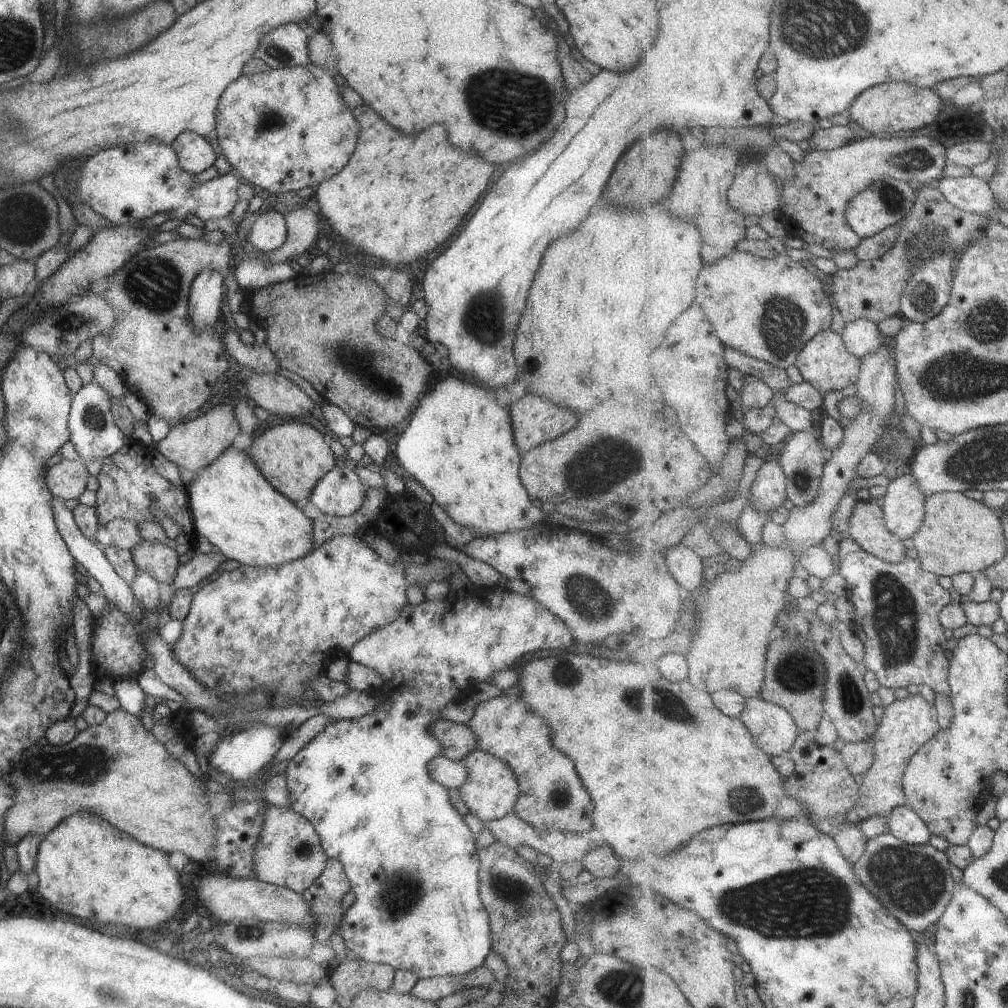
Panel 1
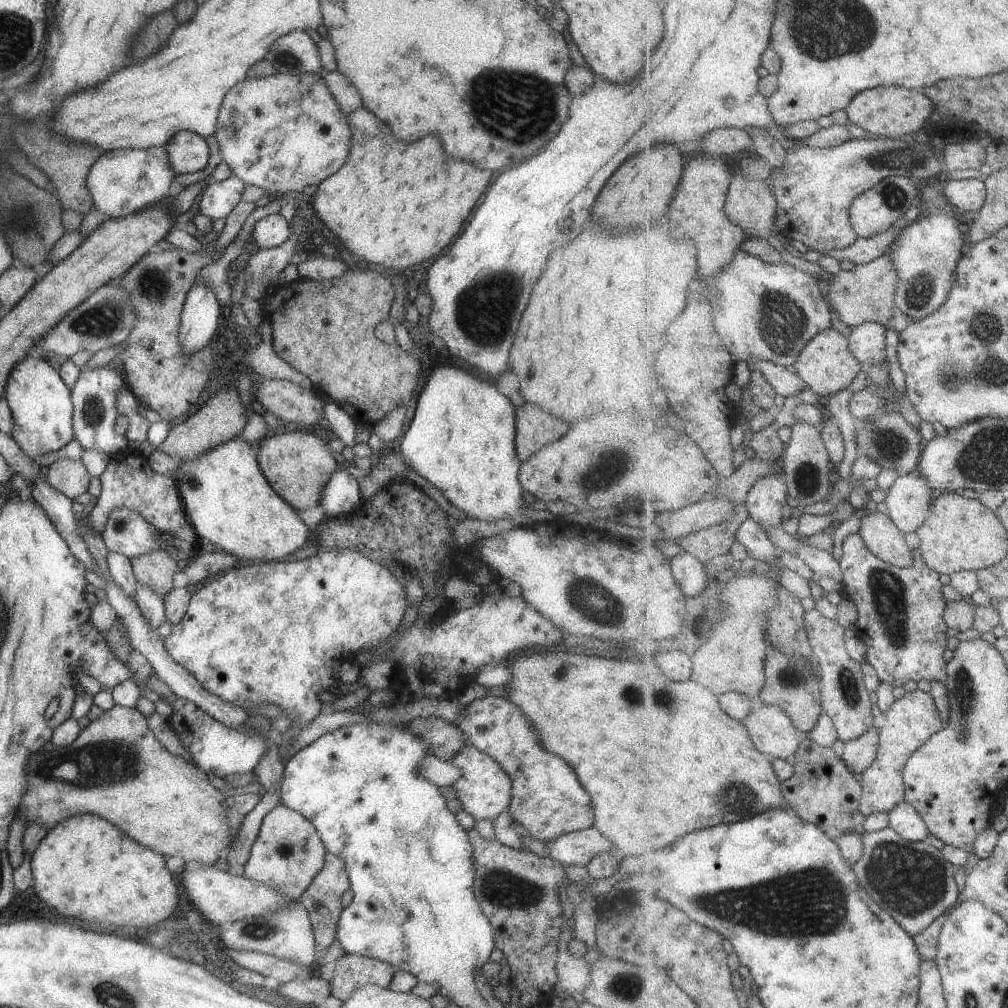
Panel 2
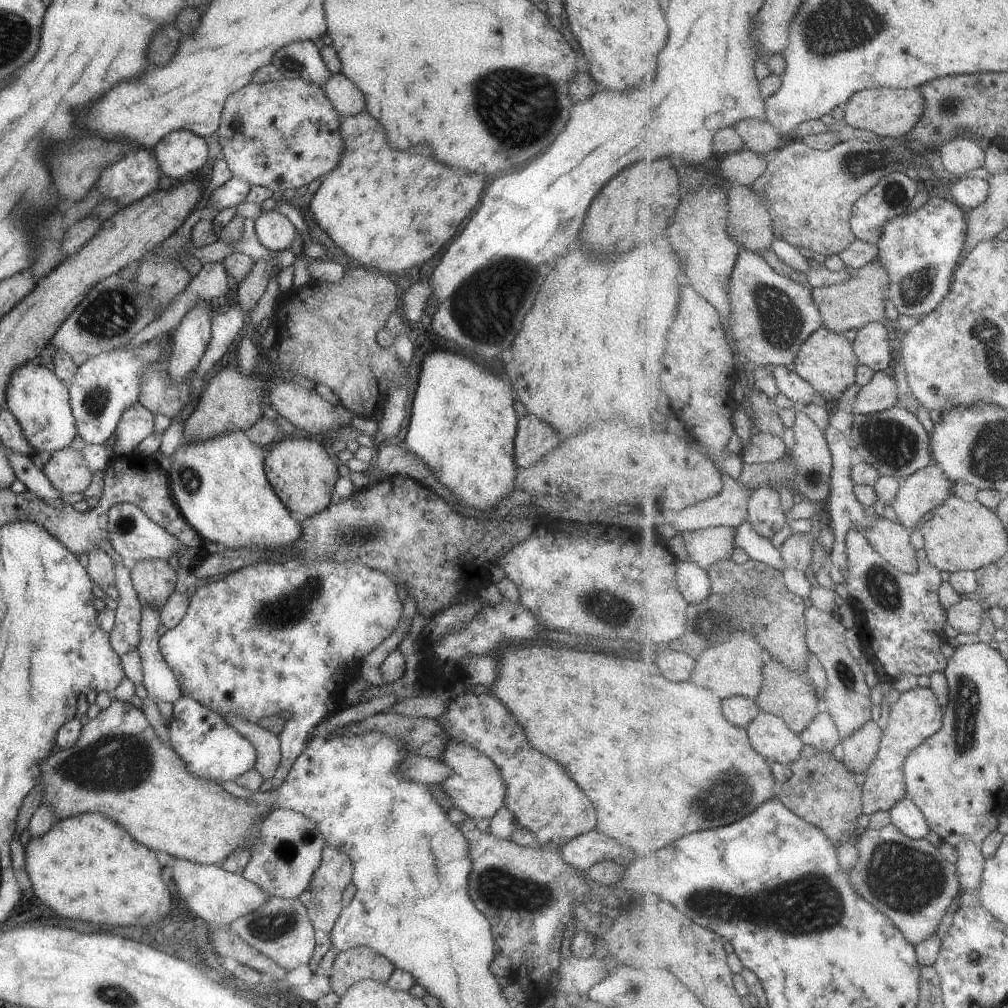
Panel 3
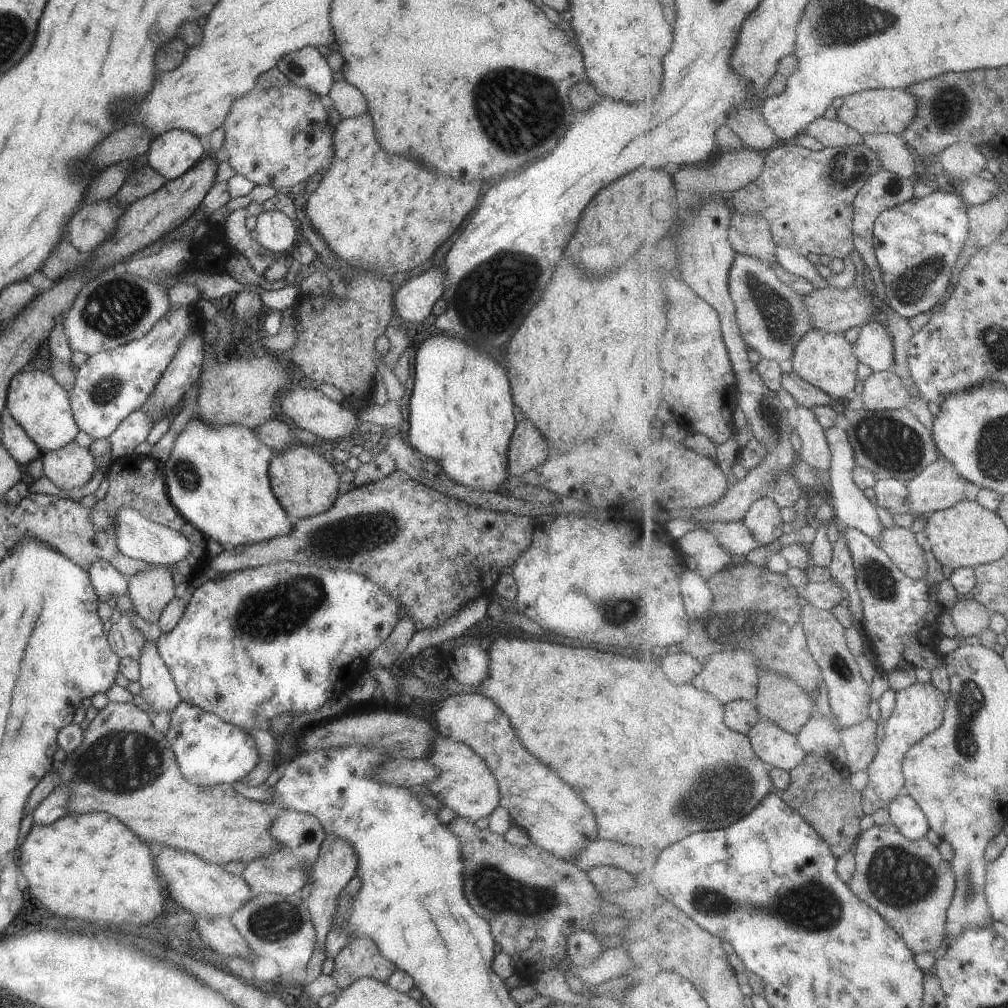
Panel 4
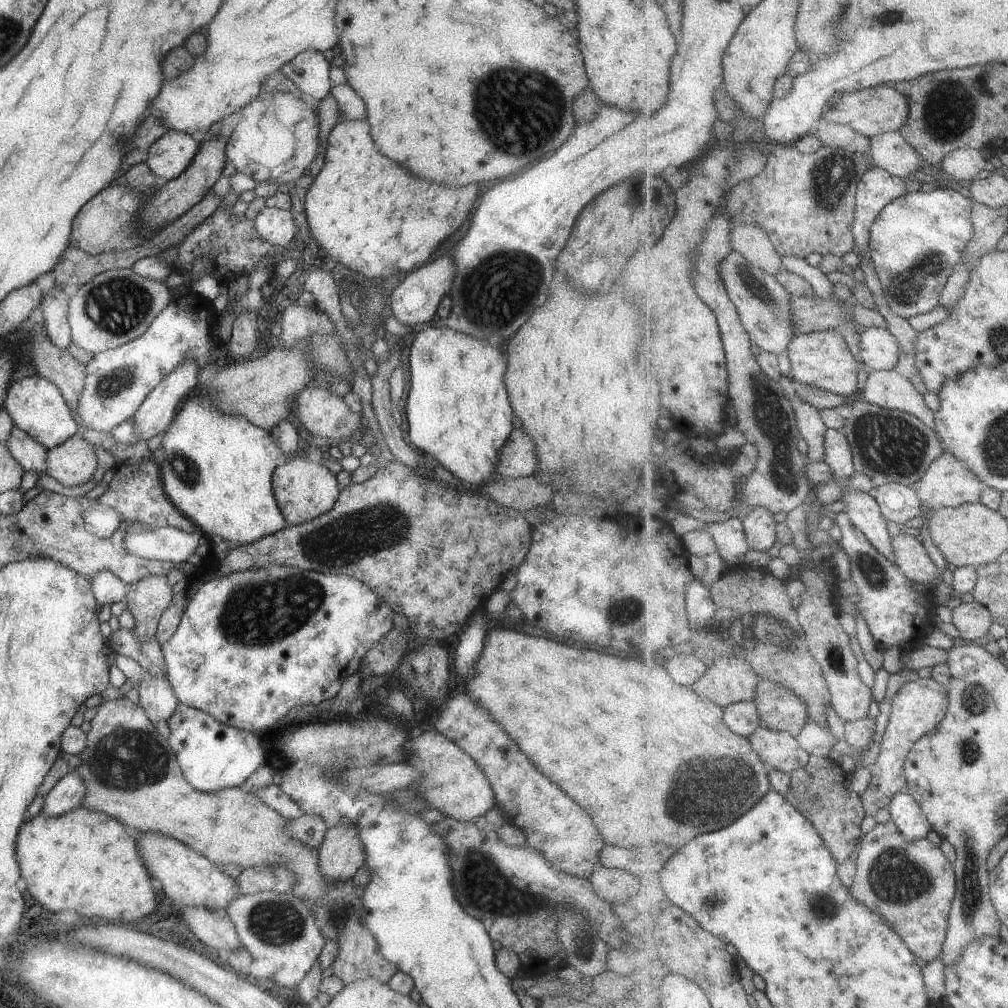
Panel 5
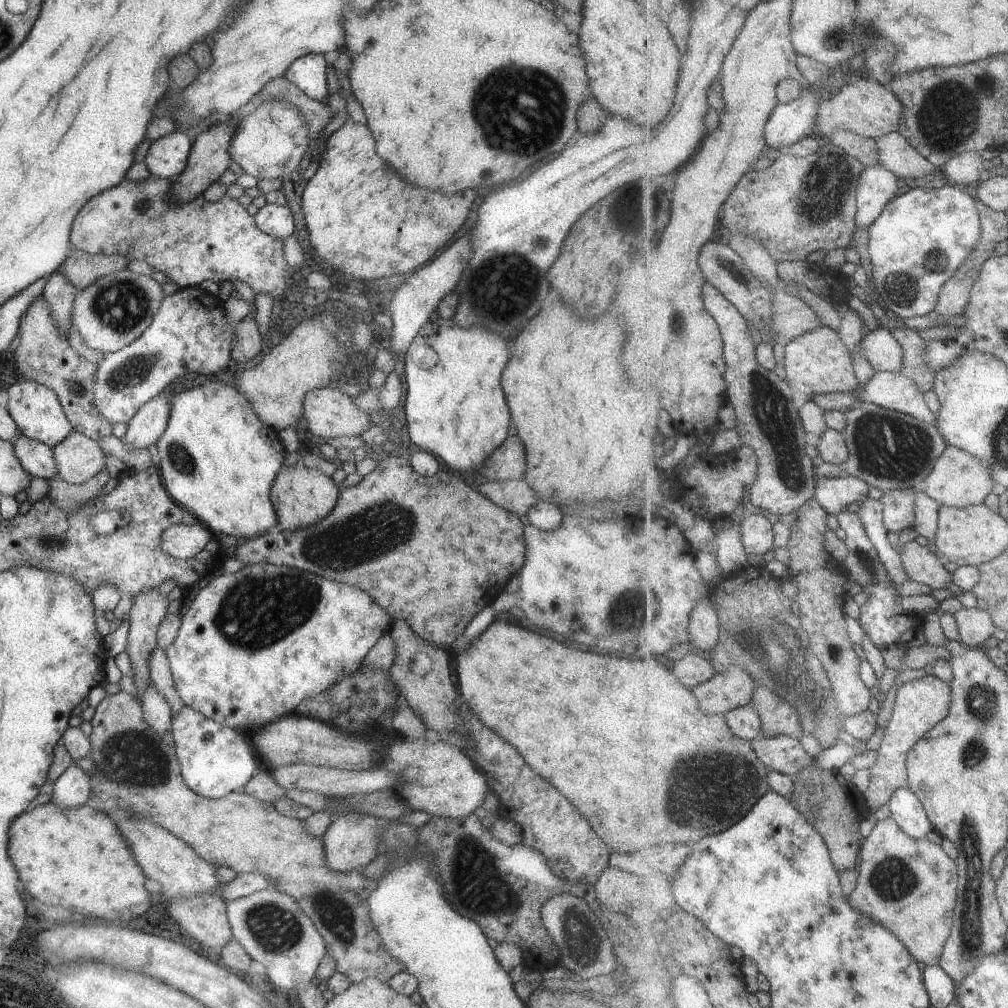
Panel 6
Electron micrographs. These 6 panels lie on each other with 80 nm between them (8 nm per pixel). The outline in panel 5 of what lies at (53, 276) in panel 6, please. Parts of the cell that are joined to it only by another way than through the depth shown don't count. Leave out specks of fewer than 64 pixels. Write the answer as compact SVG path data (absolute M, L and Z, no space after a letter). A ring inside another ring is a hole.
M55 283L42 294L39 306L49 342L63 350L67 350L70 343L70 330L66 318L69 300L70 298L63 293L63 287Z

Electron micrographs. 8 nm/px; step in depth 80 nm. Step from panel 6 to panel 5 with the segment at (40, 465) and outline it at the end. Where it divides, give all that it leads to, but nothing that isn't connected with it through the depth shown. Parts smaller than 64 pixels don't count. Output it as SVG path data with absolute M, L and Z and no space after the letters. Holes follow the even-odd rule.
M11 426L9 436L4 443L11 457L22 467L23 471L31 470L40 476L39 472L45 470L46 450L17 426Z

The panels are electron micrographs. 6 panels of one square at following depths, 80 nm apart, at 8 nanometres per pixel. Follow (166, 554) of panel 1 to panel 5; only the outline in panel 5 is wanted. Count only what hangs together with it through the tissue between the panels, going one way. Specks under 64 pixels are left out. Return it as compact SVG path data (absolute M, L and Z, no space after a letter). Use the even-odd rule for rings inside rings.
M147 576L128 585L124 604L133 616L135 627L132 630L133 634L135 634L139 640L145 641L154 639L159 618L163 610L167 607L167 604L171 602L171 598L173 598L173 593L171 586L167 584L166 576Z

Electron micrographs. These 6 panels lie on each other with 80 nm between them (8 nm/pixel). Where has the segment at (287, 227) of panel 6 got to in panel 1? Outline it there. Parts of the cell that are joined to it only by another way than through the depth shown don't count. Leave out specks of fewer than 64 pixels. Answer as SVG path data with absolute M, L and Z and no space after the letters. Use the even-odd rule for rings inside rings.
M266 206L263 214L249 228L247 242L266 253L277 248L285 240L285 237L286 222L284 215Z

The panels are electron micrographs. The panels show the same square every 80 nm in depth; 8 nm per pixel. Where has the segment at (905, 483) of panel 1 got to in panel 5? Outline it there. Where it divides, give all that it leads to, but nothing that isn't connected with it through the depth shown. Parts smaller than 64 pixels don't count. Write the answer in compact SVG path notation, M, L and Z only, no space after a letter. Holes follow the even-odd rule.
M946 452L929 468L928 472L925 472L925 476L914 488L922 506L927 506L927 510L935 512L942 507L958 508L963 504L981 503L984 486L977 476L973 476L973 472L969 472L969 468L961 460L957 460L957 456Z

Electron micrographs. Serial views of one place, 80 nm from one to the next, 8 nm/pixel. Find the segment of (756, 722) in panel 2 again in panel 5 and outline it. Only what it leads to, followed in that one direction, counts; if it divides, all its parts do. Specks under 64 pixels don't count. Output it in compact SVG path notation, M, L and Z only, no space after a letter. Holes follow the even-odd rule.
M760 726L748 739L762 761L788 775L803 768L811 758L797 738L787 731Z

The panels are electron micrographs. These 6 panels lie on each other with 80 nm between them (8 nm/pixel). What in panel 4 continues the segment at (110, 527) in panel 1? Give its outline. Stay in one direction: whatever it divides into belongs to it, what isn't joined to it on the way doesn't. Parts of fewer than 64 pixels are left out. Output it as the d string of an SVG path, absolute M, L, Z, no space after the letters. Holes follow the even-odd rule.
M122 508L113 514L113 528L116 534L117 548L129 559L142 560L151 565L173 565L178 560L185 558L192 542L175 529L148 521L131 509Z

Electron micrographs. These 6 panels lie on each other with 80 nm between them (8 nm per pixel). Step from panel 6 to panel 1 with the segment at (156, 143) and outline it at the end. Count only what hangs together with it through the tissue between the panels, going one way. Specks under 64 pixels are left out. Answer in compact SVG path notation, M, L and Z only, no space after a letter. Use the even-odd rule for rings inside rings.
M180 132L169 144L176 152L178 165L195 175L214 164L215 156L209 144L197 133Z

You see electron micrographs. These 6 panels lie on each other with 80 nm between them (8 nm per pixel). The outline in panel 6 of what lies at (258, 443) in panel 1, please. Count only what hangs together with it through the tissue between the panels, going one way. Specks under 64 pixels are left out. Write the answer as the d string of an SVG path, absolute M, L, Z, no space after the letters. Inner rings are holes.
M300 463L288 470L282 466L273 479L269 493L277 522L275 530L294 531L314 525L331 512L331 509L336 505L338 496L339 486L320 471L308 469Z

